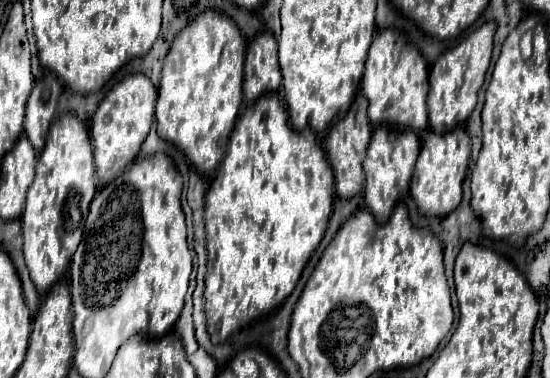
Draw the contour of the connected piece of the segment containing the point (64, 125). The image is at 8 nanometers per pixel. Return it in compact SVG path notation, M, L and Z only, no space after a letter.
M67 114L53 122L47 144L39 154L37 176L27 192L27 204L21 216L23 230L23 254L29 268L31 280L41 296L65 274L75 248L79 246L85 232L85 218L89 204L97 192L95 186L95 164L91 138L83 122Z

